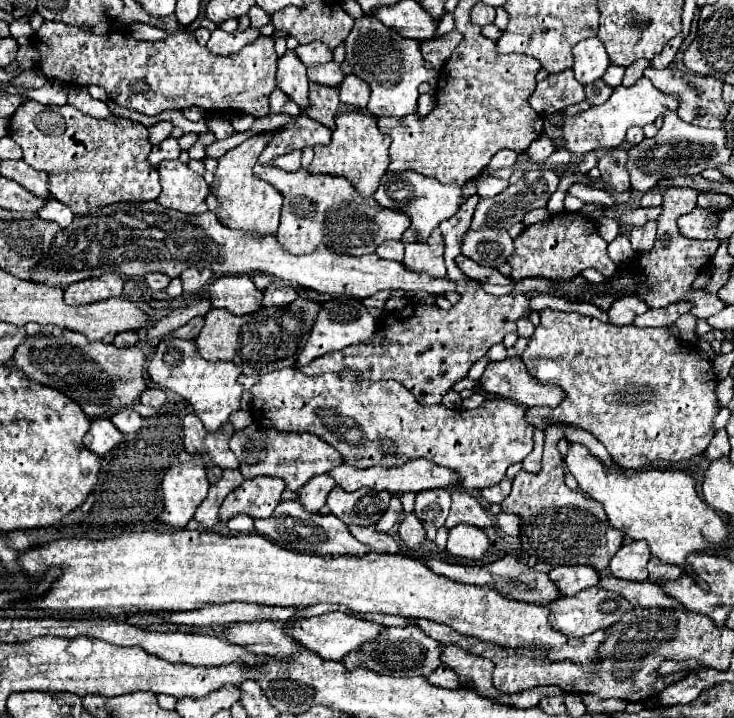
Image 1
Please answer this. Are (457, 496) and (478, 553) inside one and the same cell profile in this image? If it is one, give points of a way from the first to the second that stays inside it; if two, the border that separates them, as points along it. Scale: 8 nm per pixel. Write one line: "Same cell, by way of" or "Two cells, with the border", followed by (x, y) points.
Two cells, with the border (449, 530), (453, 529), (456, 525), (461, 524), (473, 525), (474, 527), (479, 527), (480, 529), (484, 530)

